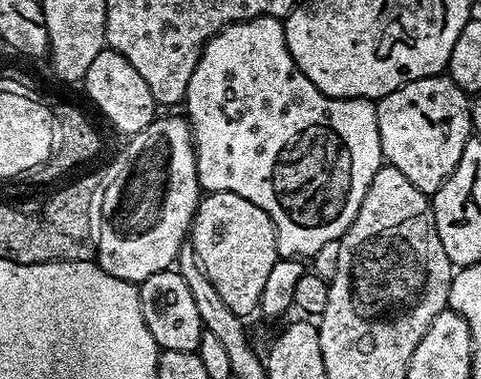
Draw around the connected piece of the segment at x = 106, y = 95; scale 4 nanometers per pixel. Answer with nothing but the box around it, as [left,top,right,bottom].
[82,46,158,137]

